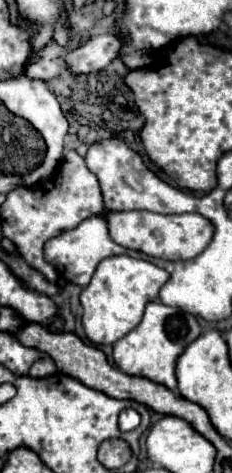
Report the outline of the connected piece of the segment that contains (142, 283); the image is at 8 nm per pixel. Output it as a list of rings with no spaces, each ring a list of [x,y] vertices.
[[[115,255],[103,259],[87,287],[81,291],[83,309],[83,329],[91,343],[113,345],[125,337],[143,319],[143,309],[149,301],[157,301],[159,289],[169,279],[169,273],[145,259],[135,259],[129,255]]]

